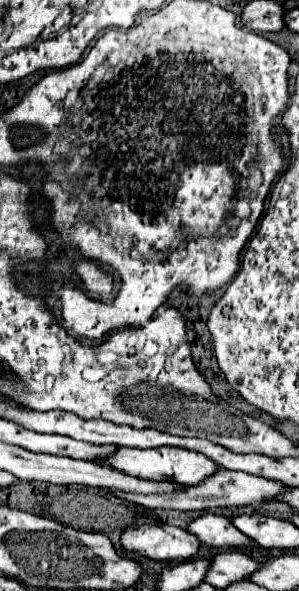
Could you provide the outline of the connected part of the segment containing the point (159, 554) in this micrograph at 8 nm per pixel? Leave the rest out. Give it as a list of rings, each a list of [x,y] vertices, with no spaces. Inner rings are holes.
[[[170,524],[156,526],[128,526],[120,536],[124,552],[134,552],[150,560],[188,560],[198,552],[200,542],[196,536]]]

